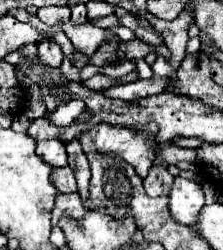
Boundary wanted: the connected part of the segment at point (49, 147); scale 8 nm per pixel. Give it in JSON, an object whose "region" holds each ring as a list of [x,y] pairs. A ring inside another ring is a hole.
{"region":[[[39,141],[37,155],[43,161],[47,161],[51,167],[65,167],[67,165],[67,153],[65,153],[65,145],[61,141]]]}

